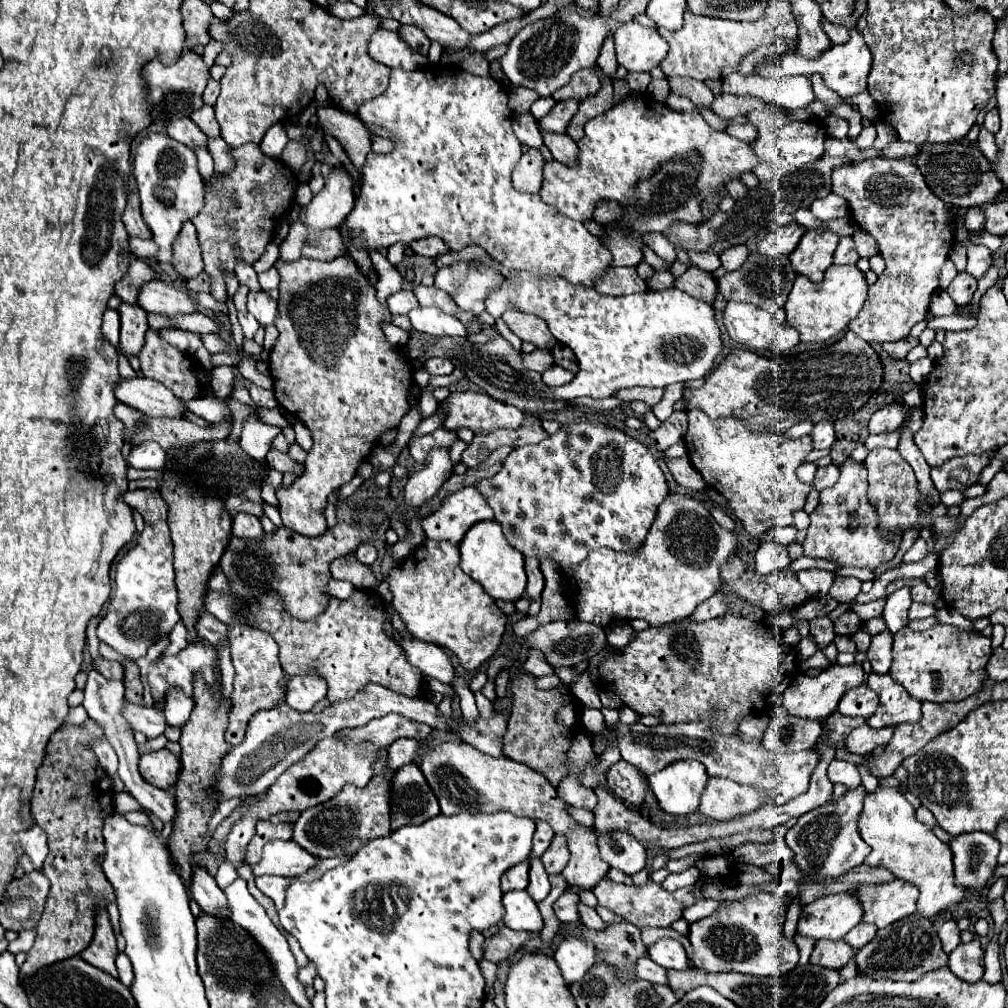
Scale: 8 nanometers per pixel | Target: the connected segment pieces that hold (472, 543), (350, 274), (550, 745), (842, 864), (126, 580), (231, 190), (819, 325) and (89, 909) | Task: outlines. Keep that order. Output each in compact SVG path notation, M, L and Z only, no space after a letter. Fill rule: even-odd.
M480 521L474 527L470 527L464 539L460 541L460 555L462 555L460 567L474 581L478 581L490 597L514 603L526 591L528 597L540 599L540 593L544 589L544 575L540 571L536 557L526 557L526 573L524 573L524 555L506 541L496 521ZM526 575L528 575L528 585L526 585Z
M350 255L338 257L330 263L306 257L292 263L278 259L274 267L282 277L282 295L278 299L278 319L274 323L280 335L270 351L270 375L278 379L274 381L278 403L286 411L292 411L292 415L310 429L314 439L314 447L304 463L304 473L290 487L278 487L276 497L280 503L282 523L288 529L306 537L320 537L328 529L326 517L322 515L328 495L336 493L356 475L360 461L372 453L374 441L378 441L380 433L390 427L398 427L400 419L410 409L408 395L414 385L414 367L404 349L386 339L380 325L392 323L390 309L378 301L376 285L370 283L368 275Z
M528 673L512 679L512 695L512 713L502 739L502 751L512 761L524 763L530 769L542 773L556 787L566 775L566 749L574 737L574 731L568 731L556 723L556 711L562 705L562 695L554 689L540 691L534 685L534 677Z
M860 783L858 787L848 789L838 801L830 801L802 815L796 825L786 833L786 843L796 853L796 865L808 875L804 883L826 885L832 883L832 877L842 875L856 865L862 865L864 857L870 853L870 847L862 841L858 831L858 817L862 813L866 795L868 791Z
M136 489L126 491L122 497L132 509L144 517L144 531L138 537L138 545L132 547L116 567L116 593L108 605L108 613L98 625L98 639L108 643L114 651L128 659L140 659L146 655L148 647L154 645L162 635L170 633L172 627L180 621L176 611L178 607L178 591L174 585L174 569L172 569L172 541L168 531L168 509L166 501L162 501L160 491L154 489Z
M256 143L242 145L230 151L236 165L230 173L224 173L222 179L216 177L212 183L206 183L206 205L192 219L204 259L204 271L210 275L210 293L218 303L226 303L226 281L224 273L234 273L234 267L242 261L252 265L272 241L276 231L276 209L278 223L282 215L294 203L296 195L296 177L290 167L284 163L266 157Z
M830 265L820 283L812 283L798 275L786 301L788 323L798 329L804 343L822 343L846 329L846 325L860 313L868 295L868 281L856 265Z
M86 721L80 727L66 725L62 731L54 733L54 737L50 739L48 749L46 749L48 755L44 757L44 761L38 769L36 787L34 787L30 805L32 805L32 817L34 817L36 825L42 831L46 831L46 835L48 835L50 853L44 861L42 873L50 879L50 893L46 899L40 923L36 927L36 941L34 941L32 949L28 951L24 965L20 967L20 981L32 977L36 971L40 971L52 963L80 955L90 945L92 935L94 935L94 899L104 897L108 901L114 901L112 885L108 883L104 871L98 865L98 857L104 853L102 821L106 815L110 815L114 811L114 803L112 803L114 791L110 789L110 777L98 765L94 753L90 751L90 745L86 745L86 741L90 741L90 737L104 737L102 729L98 729L98 725L94 725L94 721Z

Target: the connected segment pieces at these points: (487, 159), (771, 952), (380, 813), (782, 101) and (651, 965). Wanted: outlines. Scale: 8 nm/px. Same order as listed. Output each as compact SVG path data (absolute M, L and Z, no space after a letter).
M392 69L388 89L358 107L362 121L378 125L392 133L394 151L380 155L368 153L362 169L364 185L350 217L346 217L342 235L352 237L358 247L390 247L398 241L410 245L416 239L436 235L444 239L450 251L466 245L480 245L504 267L530 269L540 275L560 275L570 283L594 285L594 279L610 269L610 251L602 247L580 221L562 215L540 197L518 193L512 187L510 173L522 155L522 147L512 129L508 93L492 77L476 77L466 71L424 71Z
M758 893L748 901L734 901L720 907L714 915L690 925L692 965L702 971L738 971L756 977L782 977L798 963L798 947L784 937L784 893Z
M382 749L382 757L378 757L378 765L374 765L374 771L376 775L364 789L346 785L342 793L338 793L324 805L316 805L302 811L302 815L294 823L292 841L296 841L314 857L340 857L354 855L362 845L366 845L366 841L374 837L386 837L390 833L388 789L392 779L392 773L386 771L386 749Z
M732 73L722 81L722 93L734 93L734 95L754 95L762 101L770 101L776 105L782 105L786 109L804 109L806 105L810 105L816 95L810 87L810 77L786 77L786 79L764 79L760 75L740 75L740 73Z
M642 957L642 961L638 961L638 965L636 965L636 975L638 975L640 979L650 981L650 983L668 985L666 969L662 969L660 965L656 965L656 963L654 963L654 961L650 961L648 957Z

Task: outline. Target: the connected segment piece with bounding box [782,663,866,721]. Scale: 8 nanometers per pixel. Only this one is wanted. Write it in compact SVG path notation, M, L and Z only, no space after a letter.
M852 663L852 665L830 665L828 669L820 671L820 675L816 677L806 677L806 675L798 675L794 679L794 683L784 691L782 695L782 705L788 709L790 715L796 717L808 717L808 719L820 719L824 721L830 713L836 711L836 705L840 701L840 697L848 691L854 689L858 685L862 685L866 679L862 665Z

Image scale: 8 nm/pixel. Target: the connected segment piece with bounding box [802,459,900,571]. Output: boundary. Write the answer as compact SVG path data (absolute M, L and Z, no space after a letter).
M852 459L840 465L838 483L820 491L820 503L810 513L810 521L812 523L806 529L806 541L802 543L804 555L834 561L842 567L866 567L872 571L880 563L890 561L900 545L900 539L884 541L878 535L876 509L866 497L866 467Z

